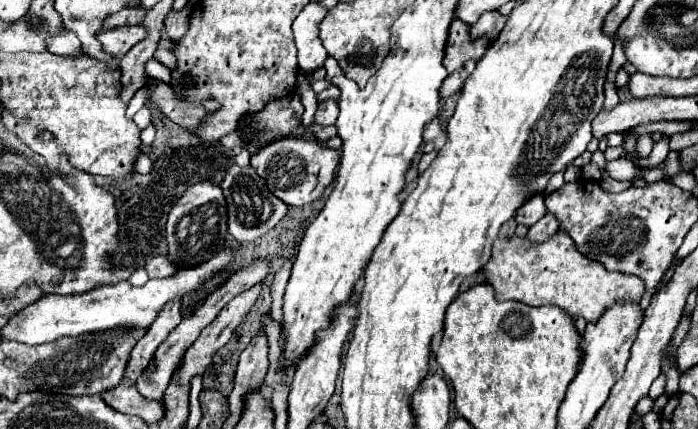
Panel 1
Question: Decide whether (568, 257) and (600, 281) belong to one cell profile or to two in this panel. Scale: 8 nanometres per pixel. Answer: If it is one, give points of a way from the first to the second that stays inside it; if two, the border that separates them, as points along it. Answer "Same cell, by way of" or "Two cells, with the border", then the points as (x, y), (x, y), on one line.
Same cell, by way of (587, 270)

